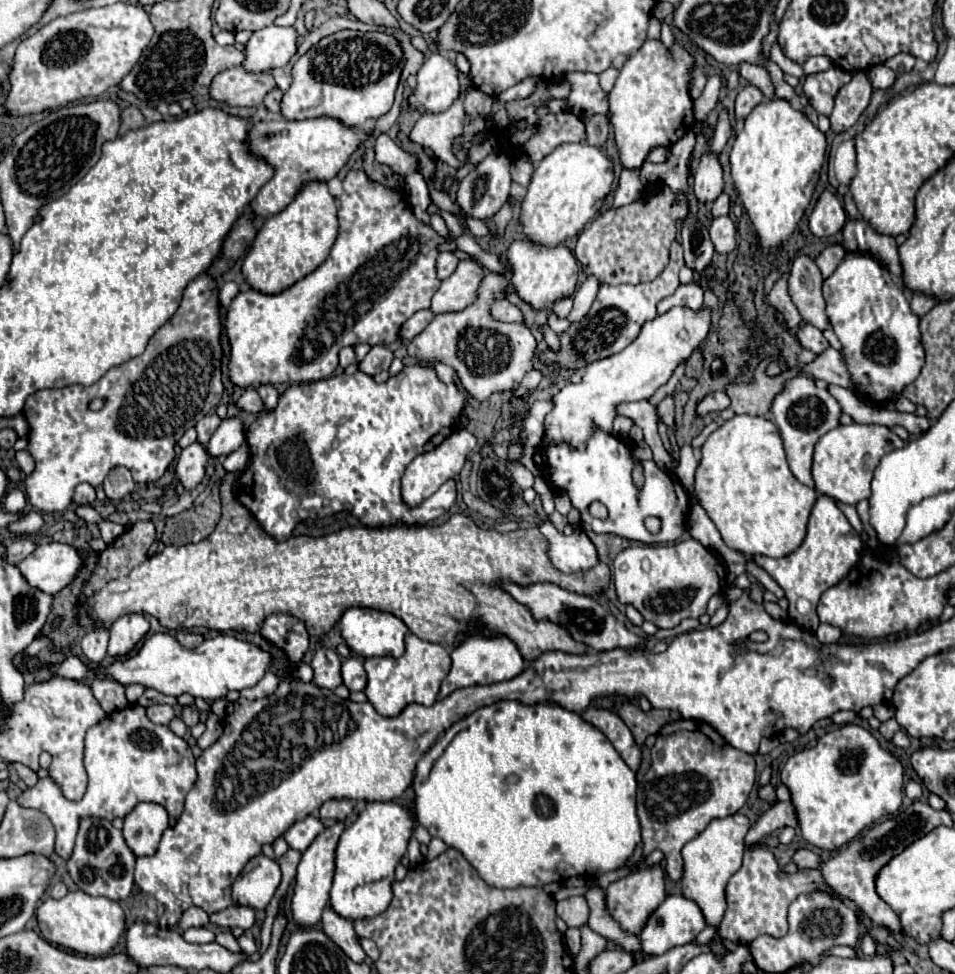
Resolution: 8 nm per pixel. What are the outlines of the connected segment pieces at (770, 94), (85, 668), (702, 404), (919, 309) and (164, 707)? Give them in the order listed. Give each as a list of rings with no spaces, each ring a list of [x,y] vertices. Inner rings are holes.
[[[740,62],[738,64],[740,68],[740,76],[752,84],[752,86],[758,86],[758,90],[762,90],[764,98],[766,100],[774,100],[774,84],[772,84],[772,78],[770,78],[770,72],[766,70],[766,66],[762,64],[750,64],[750,62]]]
[[[68,656],[62,664],[50,666],[50,670],[60,674],[62,678],[70,678],[70,680],[84,680],[88,674],[94,672],[82,658],[76,658],[76,656]]]
[[[712,392],[712,394],[706,394],[702,400],[698,400],[698,404],[696,404],[696,416],[702,418],[708,412],[724,410],[728,406],[730,406],[730,400],[728,400],[728,396],[724,392]]]
[[[914,294],[910,298],[910,308],[914,310],[914,314],[918,314],[918,318],[922,318],[926,312],[930,312],[936,304],[938,304],[938,300],[924,296],[924,294]]]
[[[156,704],[146,708],[146,716],[154,722],[154,724],[168,724],[174,718],[174,710],[168,704]]]

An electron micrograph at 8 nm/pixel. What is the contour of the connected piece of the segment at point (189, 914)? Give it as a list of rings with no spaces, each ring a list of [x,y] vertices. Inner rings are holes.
[[[190,906],[190,908],[182,914],[180,928],[186,930],[186,928],[190,928],[190,926],[196,926],[196,928],[208,926],[208,914],[206,914],[202,908],[198,908],[198,906]]]

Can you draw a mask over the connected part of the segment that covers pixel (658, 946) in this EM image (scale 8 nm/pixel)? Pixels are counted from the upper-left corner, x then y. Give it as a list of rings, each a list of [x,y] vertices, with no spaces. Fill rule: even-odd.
[[[668,896],[640,932],[646,954],[666,954],[674,946],[692,942],[706,928],[704,916],[696,902],[684,896]]]

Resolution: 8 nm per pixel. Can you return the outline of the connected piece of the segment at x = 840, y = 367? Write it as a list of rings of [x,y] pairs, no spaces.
[[[826,348],[820,352],[810,364],[804,364],[804,374],[810,378],[820,378],[828,384],[838,384],[842,388],[852,390],[852,380],[846,370],[846,362],[840,352],[834,348]]]

